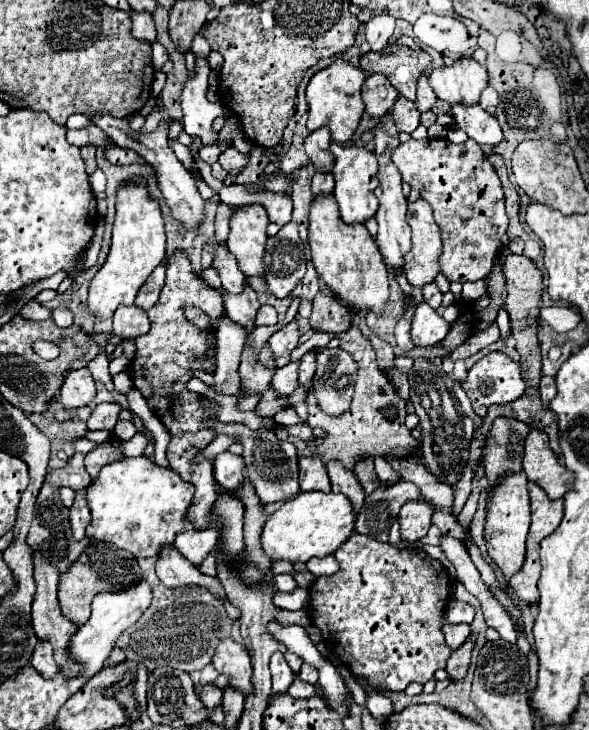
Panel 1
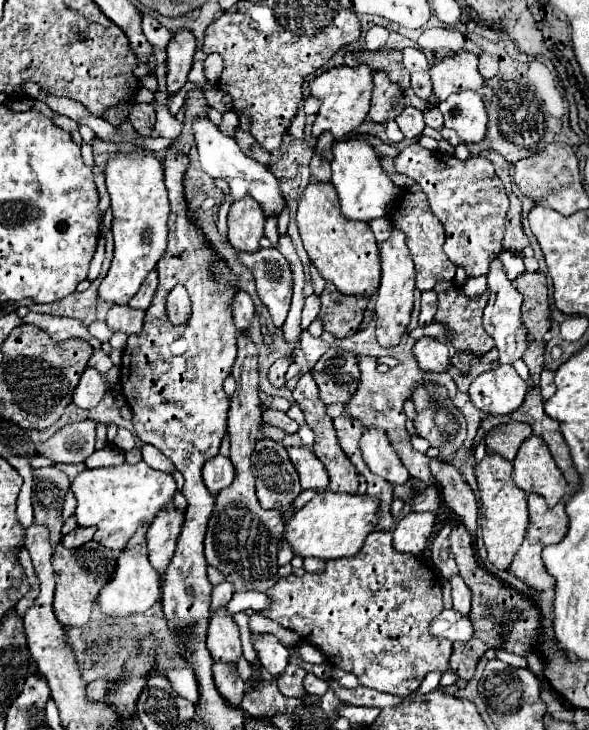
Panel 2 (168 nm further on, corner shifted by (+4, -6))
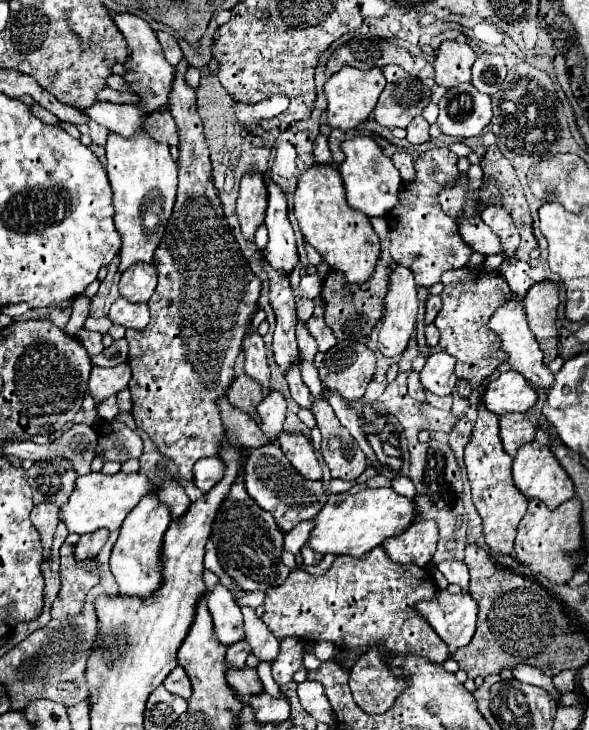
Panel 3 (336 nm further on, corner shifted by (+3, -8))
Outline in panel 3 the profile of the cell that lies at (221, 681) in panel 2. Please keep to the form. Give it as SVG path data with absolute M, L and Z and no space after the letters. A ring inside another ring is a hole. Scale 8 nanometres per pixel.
M246 640L236 642L236 644L228 646L226 662L228 662L230 666L244 666L244 662L246 662L248 654L250 654L250 646L248 646L248 642L246 642Z

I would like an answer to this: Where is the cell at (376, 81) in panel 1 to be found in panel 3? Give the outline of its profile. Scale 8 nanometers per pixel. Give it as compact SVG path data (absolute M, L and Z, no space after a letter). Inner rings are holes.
M384 66L388 80L374 108L374 118L386 128L406 128L430 104L430 88L400 66Z

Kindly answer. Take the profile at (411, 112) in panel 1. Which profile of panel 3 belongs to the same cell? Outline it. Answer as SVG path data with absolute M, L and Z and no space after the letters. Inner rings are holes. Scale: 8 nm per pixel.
M416 116L416 118L412 120L412 124L406 128L406 130L408 130L406 140L408 140L410 144L424 144L424 142L428 142L428 140L430 140L428 128L430 128L430 124L428 124L422 116Z

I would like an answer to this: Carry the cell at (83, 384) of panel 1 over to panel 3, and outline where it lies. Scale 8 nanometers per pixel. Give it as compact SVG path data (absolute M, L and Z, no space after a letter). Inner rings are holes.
M128 362L118 364L114 368L94 366L88 386L90 386L90 392L92 392L94 400L102 402L102 400L110 398L112 394L118 394L120 390L124 390L128 386L130 378L132 378L132 370L130 370Z

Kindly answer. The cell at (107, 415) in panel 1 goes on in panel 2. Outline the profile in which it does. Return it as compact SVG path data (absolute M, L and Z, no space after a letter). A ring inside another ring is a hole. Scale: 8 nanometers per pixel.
M89 418L67 424L35 450L37 454L43 454L53 462L63 464L85 462L85 458L91 456L95 450L95 426L97 422Z

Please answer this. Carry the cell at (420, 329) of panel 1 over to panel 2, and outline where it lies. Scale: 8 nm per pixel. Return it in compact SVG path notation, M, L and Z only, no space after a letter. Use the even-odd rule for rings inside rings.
M423 336L413 344L413 354L423 370L443 372L449 366L447 346L431 336Z

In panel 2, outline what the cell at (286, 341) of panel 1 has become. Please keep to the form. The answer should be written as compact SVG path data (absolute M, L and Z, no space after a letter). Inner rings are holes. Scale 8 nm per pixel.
M283 356L283 358L277 358L271 368L269 368L269 382L277 388L281 388L285 382L283 382L283 376L287 372L287 368L293 364L293 358L291 356Z

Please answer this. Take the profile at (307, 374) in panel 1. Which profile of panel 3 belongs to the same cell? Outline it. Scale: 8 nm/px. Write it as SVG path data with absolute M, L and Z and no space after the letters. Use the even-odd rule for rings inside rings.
M326 398L314 400L312 412L322 432L322 454L332 478L356 480L368 468L366 454L358 448L352 434L340 424Z

